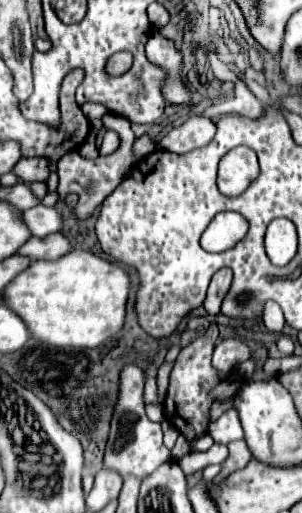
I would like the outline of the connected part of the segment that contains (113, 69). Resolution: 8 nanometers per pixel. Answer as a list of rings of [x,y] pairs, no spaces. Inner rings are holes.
[[[118,52],[108,60],[108,72],[110,74],[124,74],[132,66],[132,54],[130,52]]]

